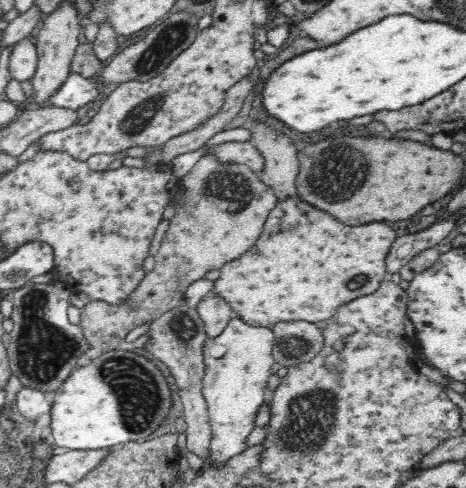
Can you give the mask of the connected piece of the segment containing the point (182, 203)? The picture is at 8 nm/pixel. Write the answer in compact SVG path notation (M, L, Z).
M204 154L190 173L186 173L181 180L185 186L185 194L179 200L174 216L169 219L169 227L160 242L158 252L153 256L154 268L147 272L137 289L134 289L130 297L122 301L120 305L92 300L83 307L84 318L80 319L79 325L90 347L114 348L134 327L147 322L152 323L163 313L182 304L180 301L183 301L185 295L174 293L174 279L178 287L176 291L184 291L194 281L202 279L208 271L220 269L224 263L238 259L242 253L246 253L256 243L270 211L278 202L274 190L261 181L257 172L244 164L231 164L230 162L224 164L216 158L216 154Z

